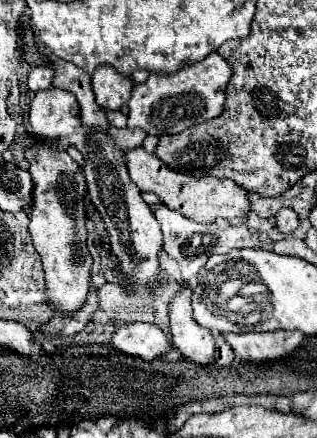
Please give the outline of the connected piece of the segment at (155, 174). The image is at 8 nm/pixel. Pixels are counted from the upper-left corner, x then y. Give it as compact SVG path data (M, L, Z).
M143 147L131 149L125 159L127 159L131 181L137 183L137 187L141 191L149 191L149 193L159 195L169 209L175 209L175 211L183 213L185 217L195 219L199 223L213 223L215 217L223 217L231 225L239 225L245 221L245 215L249 211L247 195L245 195L245 189L233 185L233 181L221 181L215 177L197 179L197 177L183 175L183 173L173 173L155 155L145 153Z

